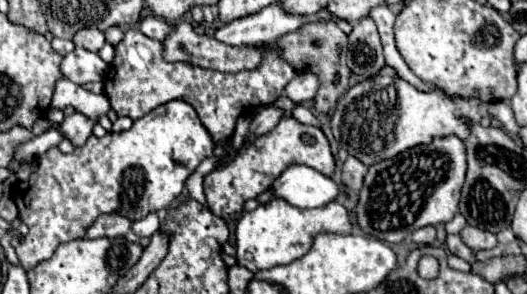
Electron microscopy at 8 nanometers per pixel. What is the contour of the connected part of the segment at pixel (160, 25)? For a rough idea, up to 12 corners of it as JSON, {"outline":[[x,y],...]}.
{"outline":[[146,16],[140,22],[144,36],[164,42],[174,24],[156,16]]}

